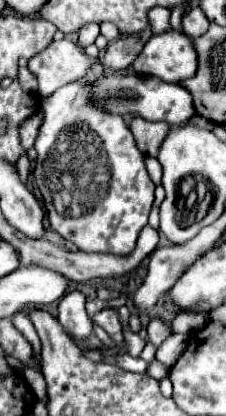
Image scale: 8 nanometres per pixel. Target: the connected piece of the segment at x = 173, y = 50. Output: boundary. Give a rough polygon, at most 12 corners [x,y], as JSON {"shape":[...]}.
{"shape":[[182,32],[152,36],[134,60],[136,74],[164,82],[192,78],[192,40]]}

